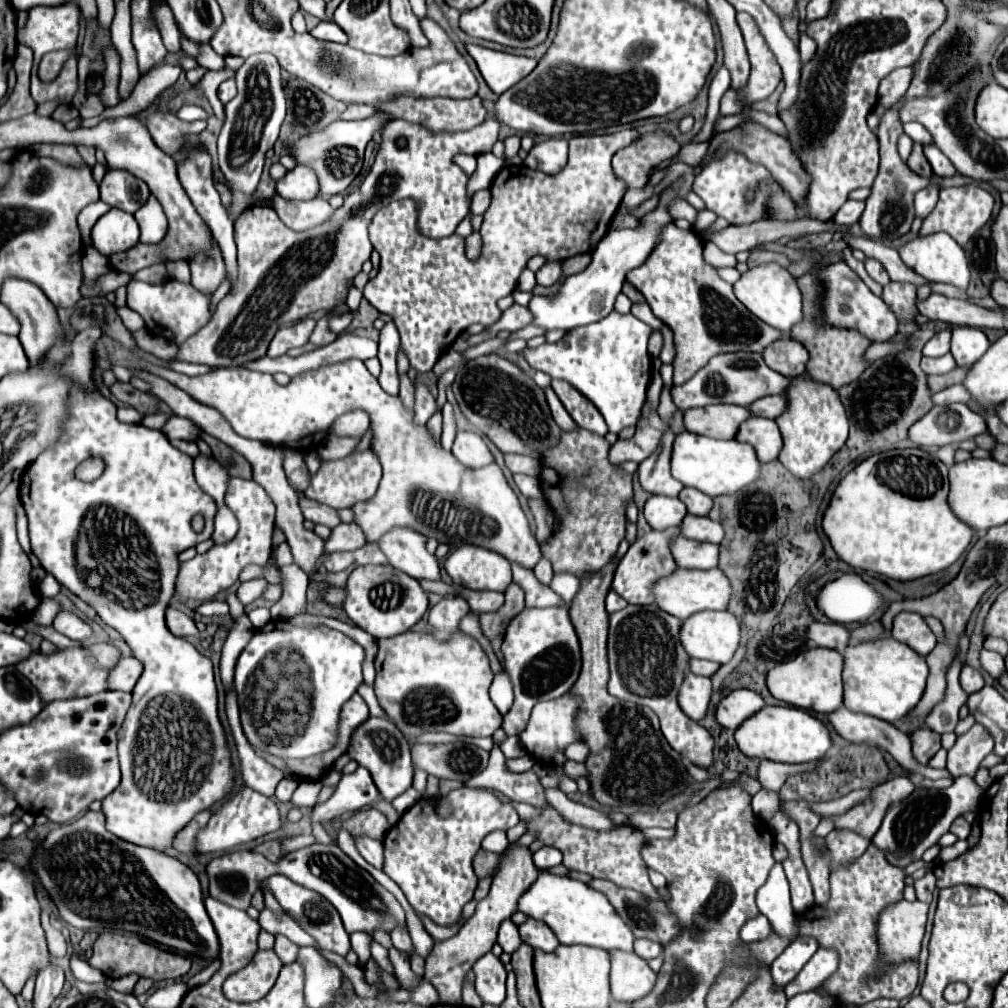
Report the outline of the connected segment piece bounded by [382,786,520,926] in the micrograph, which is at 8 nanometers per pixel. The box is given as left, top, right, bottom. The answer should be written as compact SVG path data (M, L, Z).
M460 788L448 794L448 802L452 804L454 812L450 818L440 818L434 810L434 802L432 800L420 800L416 802L416 806L412 806L400 820L396 826L392 826L384 838L384 872L402 888L406 900L410 902L410 906L416 912L426 914L432 922L436 924L456 924L460 920L462 908L466 902L472 900L478 878L472 870L472 858L474 854L480 850L480 842L484 840L486 834L490 834L492 830L508 830L512 826L516 826L520 822L516 810L510 804L500 802L494 794L484 792L484 790L474 790L474 788Z

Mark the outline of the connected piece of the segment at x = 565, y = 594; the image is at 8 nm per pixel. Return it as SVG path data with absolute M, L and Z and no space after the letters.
M554 574L552 582L550 582L550 588L556 594L560 594L566 602L570 602L574 598L574 594L578 594L578 586L580 586L580 580L570 574Z

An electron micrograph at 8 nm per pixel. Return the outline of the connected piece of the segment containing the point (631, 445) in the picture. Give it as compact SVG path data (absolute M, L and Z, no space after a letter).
M646 404L642 408L642 422L638 424L636 434L628 440L618 440L610 448L610 462L612 464L622 464L622 462L628 462L628 460L642 462L644 458L648 458L656 450L658 440L660 440L660 436L664 434L666 428L668 426Z

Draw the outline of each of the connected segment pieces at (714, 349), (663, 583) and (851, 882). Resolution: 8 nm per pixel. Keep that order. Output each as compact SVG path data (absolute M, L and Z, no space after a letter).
M668 224L668 226L662 230L662 242L660 242L660 244L656 246L656 250L648 256L648 260L646 260L640 268L630 270L628 276L626 276L626 280L628 280L630 284L634 284L634 286L644 294L644 298L646 298L646 302L650 304L654 316L660 318L660 320L662 320L666 326L670 326L672 332L674 332L674 346L676 346L676 358L674 358L674 384L676 384L676 386L682 384L682 382L688 382L690 376L694 376L702 366L706 366L706 362L708 362L714 354L740 352L740 350L744 350L744 352L762 352L762 350L764 350L768 344L772 344L774 340L778 340L778 338L786 338L786 336L782 336L780 330L774 330L772 326L766 326L766 322L762 322L760 318L756 318L756 316L752 316L752 314L748 312L748 308L746 308L746 306L734 296L734 292L732 292L732 284L724 282L724 280L718 276L716 268L712 268L712 266L708 266L708 264L704 262L704 258L702 258L702 246L704 246L704 242L700 240L700 236L698 236L694 230L680 230L680 228L676 228L674 224Z
M678 568L674 570L674 574L670 574L670 578L660 578L654 584L654 602L658 604L658 608L666 610L668 614L674 614L680 620L686 620L690 614L700 610L726 610L728 600L730 600L730 582L718 568L710 570Z
M870 844L854 866L846 866L846 870L838 870L838 874L830 876L830 900L822 906L812 906L798 916L798 938L808 936L818 940L818 946L838 950L838 970L820 986L826 990L826 994L838 996L846 1004L866 1004L876 998L902 1000L914 992L918 984L918 960L890 968L890 974L886 974L880 982L868 976L876 970L874 964L878 962L878 944L874 932L878 914L888 904L898 902L902 898L902 890L902 868L892 866L884 852Z

